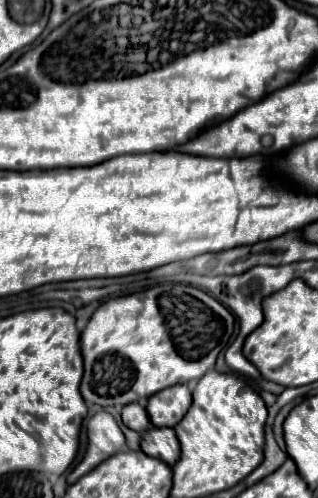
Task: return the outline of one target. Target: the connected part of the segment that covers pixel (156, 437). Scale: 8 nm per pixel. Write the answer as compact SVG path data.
M150 428L142 434L140 448L144 454L150 454L152 458L158 458L166 462L168 466L174 466L180 458L180 442L176 438L176 432L172 428Z

